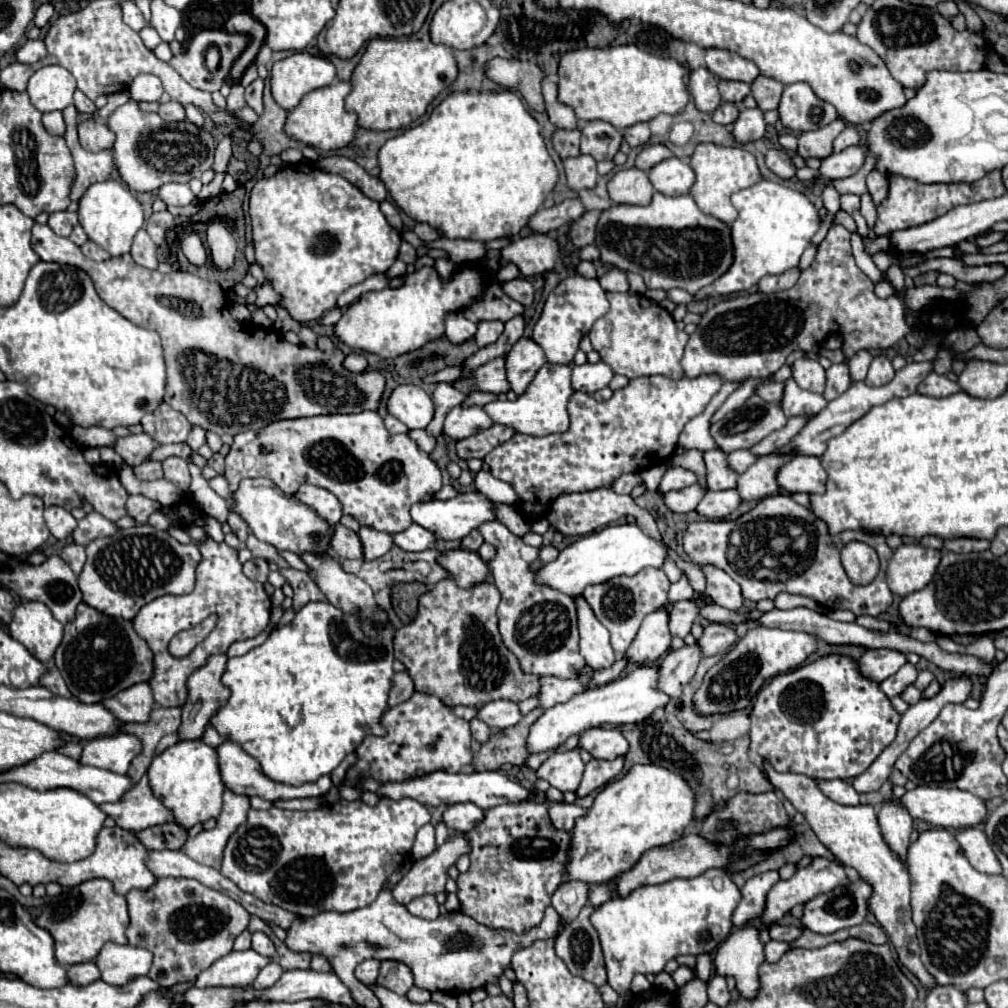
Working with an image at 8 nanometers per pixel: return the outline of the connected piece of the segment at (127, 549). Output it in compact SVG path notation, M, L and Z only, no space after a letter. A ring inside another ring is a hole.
M138 525L132 529L122 529L112 537L94 539L86 545L86 555L88 559L80 573L80 589L84 593L84 601L106 615L122 619L132 619L140 611L140 607L154 601L156 597L190 593L194 589L194 571L202 561L200 549L194 543L182 545L174 537L170 537L164 531L158 531L152 525Z

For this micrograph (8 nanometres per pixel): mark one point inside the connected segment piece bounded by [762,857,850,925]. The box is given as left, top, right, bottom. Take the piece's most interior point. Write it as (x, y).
(821, 875)

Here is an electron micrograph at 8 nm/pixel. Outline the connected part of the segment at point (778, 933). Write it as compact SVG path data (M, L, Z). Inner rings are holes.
M772 925L770 927L770 937L774 939L774 941L786 941L786 943L790 943L790 941L794 941L794 939L798 939L800 937L800 929L798 927L794 927L794 925Z

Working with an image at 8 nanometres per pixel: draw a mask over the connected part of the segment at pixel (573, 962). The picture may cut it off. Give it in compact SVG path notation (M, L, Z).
M586 905L574 919L574 923L558 933L554 941L554 951L566 963L570 973L600 987L606 983L606 967L598 933L590 923L592 911L594 907Z

